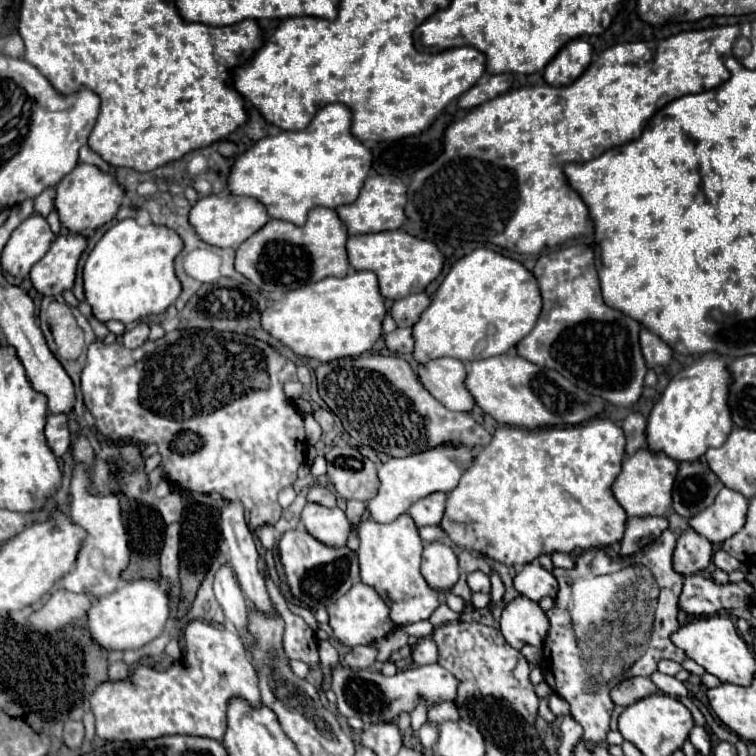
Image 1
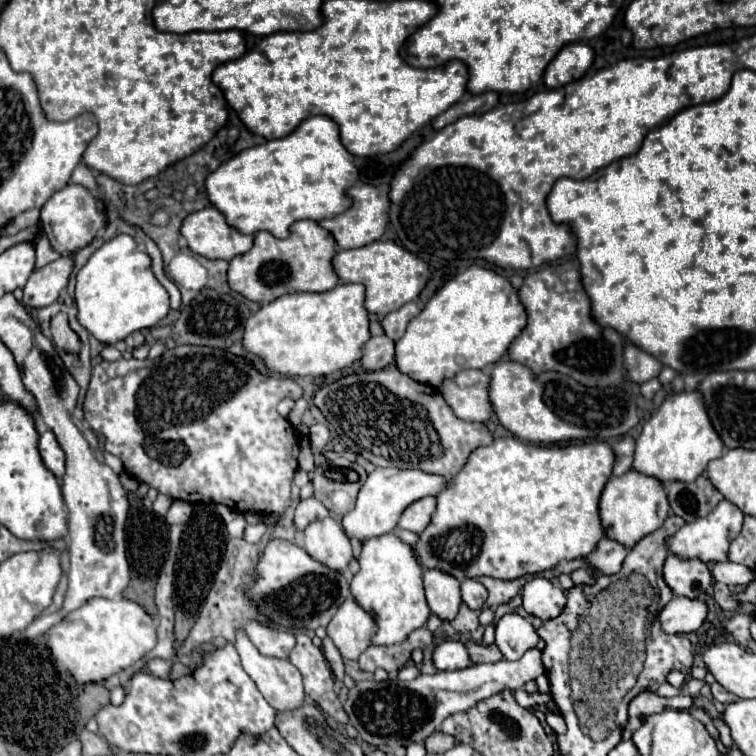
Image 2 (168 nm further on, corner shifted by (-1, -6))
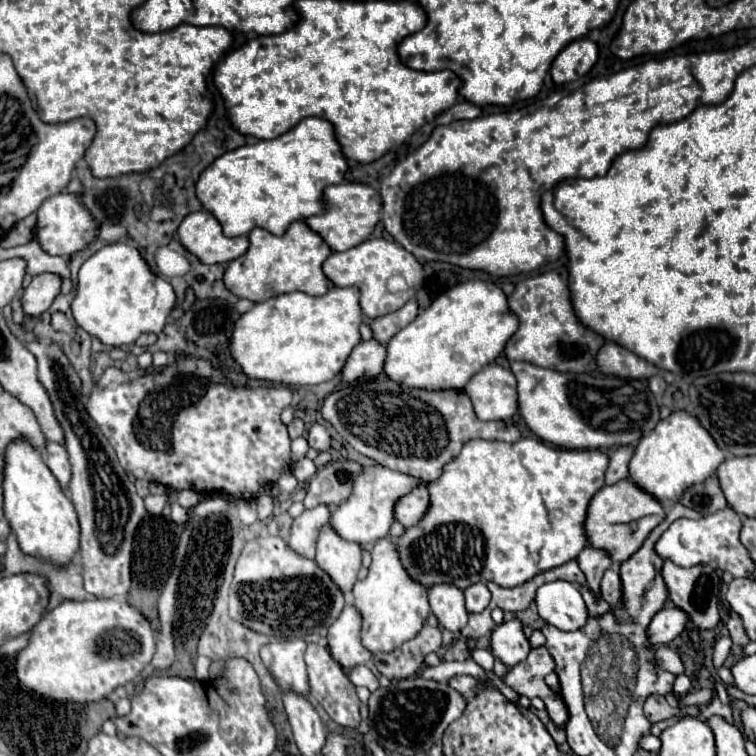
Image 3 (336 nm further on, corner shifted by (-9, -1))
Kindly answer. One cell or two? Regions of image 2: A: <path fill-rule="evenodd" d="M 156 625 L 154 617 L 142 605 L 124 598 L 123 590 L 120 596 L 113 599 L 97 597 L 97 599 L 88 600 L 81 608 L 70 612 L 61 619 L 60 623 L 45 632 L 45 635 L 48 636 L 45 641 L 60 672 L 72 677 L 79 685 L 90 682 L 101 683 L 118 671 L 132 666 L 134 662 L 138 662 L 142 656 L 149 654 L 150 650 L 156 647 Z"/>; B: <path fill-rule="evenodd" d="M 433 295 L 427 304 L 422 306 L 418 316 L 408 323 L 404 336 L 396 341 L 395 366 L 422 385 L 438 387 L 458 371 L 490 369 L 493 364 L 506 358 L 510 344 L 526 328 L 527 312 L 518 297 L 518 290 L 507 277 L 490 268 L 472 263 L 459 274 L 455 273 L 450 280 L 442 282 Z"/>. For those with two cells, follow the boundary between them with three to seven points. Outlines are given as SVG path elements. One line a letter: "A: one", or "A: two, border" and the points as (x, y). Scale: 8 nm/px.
A: one
B: one

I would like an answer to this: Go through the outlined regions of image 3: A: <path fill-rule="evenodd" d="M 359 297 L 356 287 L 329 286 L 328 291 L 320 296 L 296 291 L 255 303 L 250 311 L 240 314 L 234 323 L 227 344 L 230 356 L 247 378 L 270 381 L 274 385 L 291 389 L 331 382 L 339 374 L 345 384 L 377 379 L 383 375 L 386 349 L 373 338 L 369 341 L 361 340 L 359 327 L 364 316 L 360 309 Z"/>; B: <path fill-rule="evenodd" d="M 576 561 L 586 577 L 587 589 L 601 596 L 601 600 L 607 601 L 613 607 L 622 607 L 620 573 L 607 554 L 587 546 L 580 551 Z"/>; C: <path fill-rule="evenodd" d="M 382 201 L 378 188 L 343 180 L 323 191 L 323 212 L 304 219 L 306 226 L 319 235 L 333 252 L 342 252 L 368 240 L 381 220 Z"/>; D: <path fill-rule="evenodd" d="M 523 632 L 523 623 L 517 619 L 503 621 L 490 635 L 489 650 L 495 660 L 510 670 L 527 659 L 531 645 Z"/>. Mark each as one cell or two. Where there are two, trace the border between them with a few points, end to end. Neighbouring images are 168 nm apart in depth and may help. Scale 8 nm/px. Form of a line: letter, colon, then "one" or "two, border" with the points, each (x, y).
A: two, border (361, 340), (345, 359), (340, 373)
B: two, border (615, 566), (610, 566), (601, 576), (599, 585), (601, 595)
C: one
D: one

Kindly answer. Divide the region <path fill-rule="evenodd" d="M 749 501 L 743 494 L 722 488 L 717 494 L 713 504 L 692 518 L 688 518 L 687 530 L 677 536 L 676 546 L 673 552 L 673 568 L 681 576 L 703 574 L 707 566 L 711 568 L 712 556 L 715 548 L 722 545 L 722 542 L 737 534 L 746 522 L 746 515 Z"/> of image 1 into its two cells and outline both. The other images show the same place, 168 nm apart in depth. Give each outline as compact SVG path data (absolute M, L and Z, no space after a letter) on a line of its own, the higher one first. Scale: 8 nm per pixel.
M722 488L713 504L692 518L688 526L716 547L737 534L746 522L749 501L743 494Z
M691 527L677 536L673 552L673 568L681 576L703 574L707 566L711 568L716 546L707 538L697 534Z

